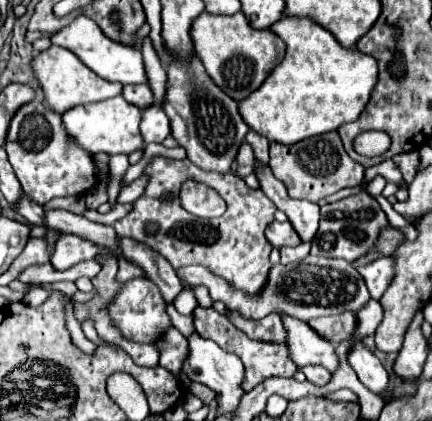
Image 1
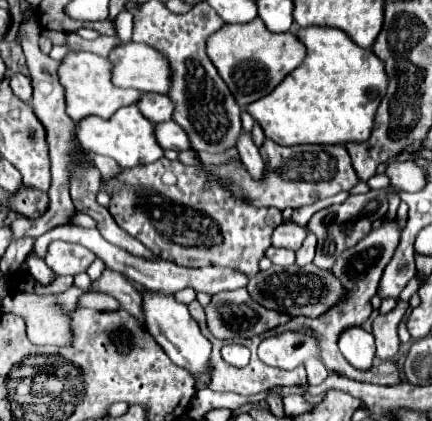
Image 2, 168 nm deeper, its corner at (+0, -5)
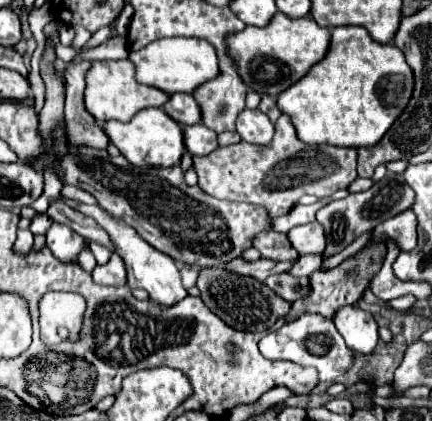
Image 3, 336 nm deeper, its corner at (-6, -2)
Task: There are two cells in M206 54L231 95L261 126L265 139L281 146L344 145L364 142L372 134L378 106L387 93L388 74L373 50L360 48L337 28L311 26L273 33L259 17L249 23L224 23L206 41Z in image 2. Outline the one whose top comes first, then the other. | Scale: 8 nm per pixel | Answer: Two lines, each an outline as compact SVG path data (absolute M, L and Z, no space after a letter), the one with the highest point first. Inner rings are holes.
M259 17L249 23L224 23L206 41L206 54L243 110L276 89L305 59L306 48L295 31L273 33Z
M295 28L306 48L302 64L283 78L276 89L244 111L261 126L265 139L281 146L302 144L344 145L364 142L372 134L378 106L387 93L388 74L373 50L360 48L337 28Z

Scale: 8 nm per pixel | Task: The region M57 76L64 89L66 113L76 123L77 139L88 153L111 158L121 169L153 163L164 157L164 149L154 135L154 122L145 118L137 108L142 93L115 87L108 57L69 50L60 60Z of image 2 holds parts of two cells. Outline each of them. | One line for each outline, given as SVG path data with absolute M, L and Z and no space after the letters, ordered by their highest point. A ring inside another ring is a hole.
M69 50L60 60L57 76L64 89L66 113L75 123L91 115L110 118L115 111L125 106L136 105L142 94L135 89L115 87L111 79L112 63L110 59L91 52Z
M137 105L125 106L107 119L95 115L85 116L76 122L76 126L77 139L88 153L111 158L121 169L153 163L164 157L164 149L154 135L154 122L145 118Z

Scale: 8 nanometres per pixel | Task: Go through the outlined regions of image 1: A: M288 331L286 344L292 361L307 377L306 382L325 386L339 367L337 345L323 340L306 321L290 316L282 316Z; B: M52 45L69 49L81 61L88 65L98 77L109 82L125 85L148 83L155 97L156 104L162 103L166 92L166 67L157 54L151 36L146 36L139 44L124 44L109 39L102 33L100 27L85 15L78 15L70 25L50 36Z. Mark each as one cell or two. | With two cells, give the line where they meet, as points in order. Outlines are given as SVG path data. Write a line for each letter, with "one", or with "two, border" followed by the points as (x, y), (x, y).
A: two, border (302, 370), (307, 364), (312, 363), (319, 364), (332, 373)
B: two, border (139, 44), (143, 63), (148, 82)

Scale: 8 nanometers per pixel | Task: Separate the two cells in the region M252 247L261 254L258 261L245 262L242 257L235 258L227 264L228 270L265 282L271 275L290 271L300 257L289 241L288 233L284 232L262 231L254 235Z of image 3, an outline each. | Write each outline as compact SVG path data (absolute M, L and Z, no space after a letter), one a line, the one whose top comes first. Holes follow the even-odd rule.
M265 230L254 235L252 247L261 254L261 258L273 261L297 260L300 257L289 241L288 233Z
M242 257L235 258L227 264L228 270L236 271L236 274L248 276L263 281L271 275L278 275L291 270L296 260L273 261L260 258L258 261L245 262Z

